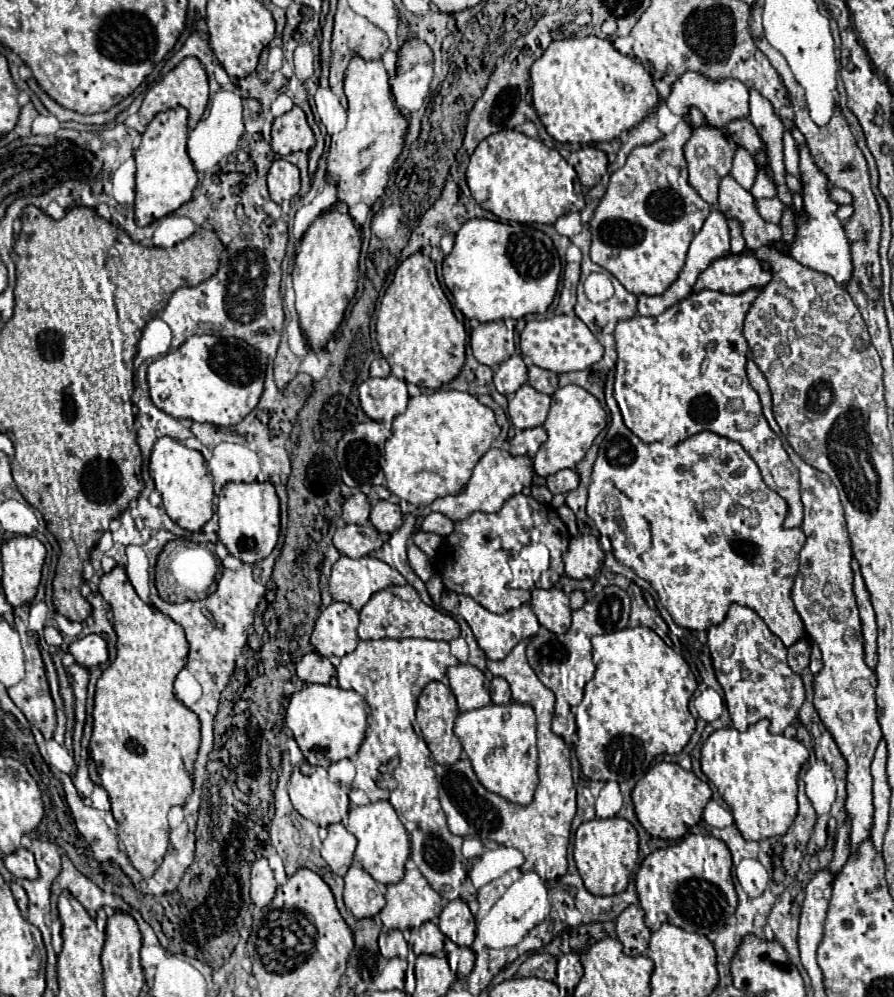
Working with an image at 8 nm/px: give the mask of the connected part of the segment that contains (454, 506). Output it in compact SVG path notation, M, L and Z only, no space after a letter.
M489 449L481 459L479 463L475 465L473 469L473 475L465 487L465 491L457 497L445 497L445 499L437 499L433 505L425 507L423 513L417 517L417 529L419 529L419 523L421 519L431 513L431 511L441 511L443 515L447 515L449 519L453 521L459 521L459 519L467 519L467 515L475 513L475 511L499 511L503 507L503 503L521 493L523 487L531 485L531 477L533 477L533 467L531 467L531 459L529 457L513 457L509 451L505 449Z

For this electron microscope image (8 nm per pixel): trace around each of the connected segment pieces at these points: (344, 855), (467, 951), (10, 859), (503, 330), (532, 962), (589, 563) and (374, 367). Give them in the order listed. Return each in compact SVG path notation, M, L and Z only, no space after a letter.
M335 823L329 825L327 839L323 841L321 847L321 857L327 861L333 873L343 877L353 863L355 847L357 847L357 839L341 823Z
M450 939L444 942L444 951L447 955L448 963L452 971L459 977L467 977L473 967L475 967L475 953L469 947L459 947Z
M17 849L15 853L7 855L3 859L5 867L19 879L37 879L39 877L39 869L35 867L35 857L31 855L29 849Z
M503 321L479 323L471 331L471 349L479 363L495 369L515 353L513 331L509 331Z
M535 953L519 967L521 977L541 977L541 979L555 979L555 965L557 959L549 953Z
M581 535L571 539L569 549L563 555L565 575L571 579L591 579L605 561L605 553L599 547L597 537Z
M375 359L371 363L371 377L387 377L391 373L391 367L385 359Z

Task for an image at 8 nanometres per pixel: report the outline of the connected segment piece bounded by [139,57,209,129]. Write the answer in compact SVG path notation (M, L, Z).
M187 57L183 59L173 71L169 71L163 81L159 81L155 87L151 87L141 103L141 109L139 109L139 121L143 127L147 127L147 123L151 123L151 119L161 113L161 111L167 111L167 109L173 109L175 105L181 105L189 111L189 129L193 129L205 107L207 107L207 101L209 101L209 85L207 85L207 75L205 75L205 69L201 67L201 63L195 59L195 57Z

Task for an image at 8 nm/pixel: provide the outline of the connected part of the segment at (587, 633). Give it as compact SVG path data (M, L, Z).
M605 587L595 595L595 601L587 601L581 609L573 611L571 629L563 635L555 635L551 631L541 629L527 645L527 663L539 677L539 681L555 693L555 717L553 717L553 733L563 737L567 745L571 745L572 737L577 731L575 717L571 707L579 705L583 699L583 687L593 677L595 665L591 661L591 637L599 633L611 633L615 629L625 629L629 623L629 595L621 587Z

